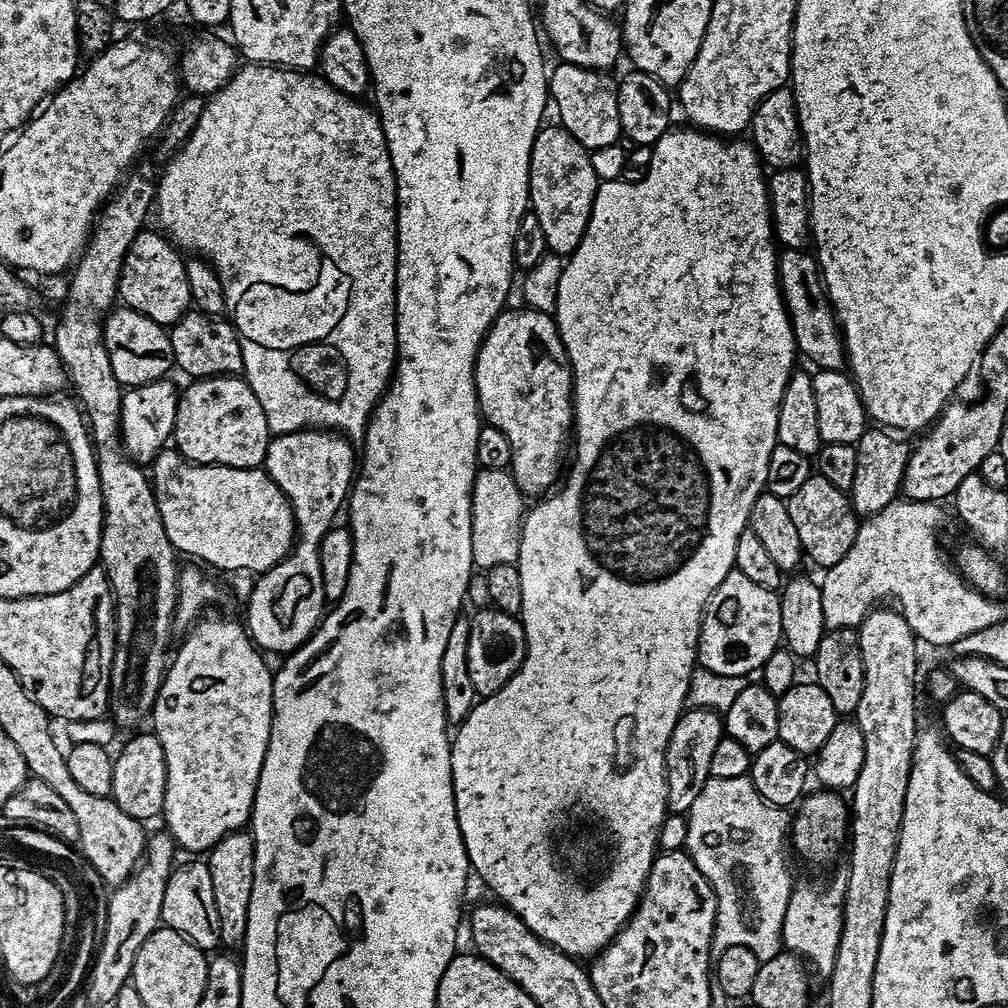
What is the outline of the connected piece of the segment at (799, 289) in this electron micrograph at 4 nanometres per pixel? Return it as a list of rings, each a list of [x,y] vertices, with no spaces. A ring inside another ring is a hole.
[[[784,248],[777,255],[776,269],[780,275],[780,291],[784,294],[784,305],[788,308],[799,355],[809,356],[817,369],[843,369],[846,364],[844,337],[836,322],[836,311],[832,309],[828,291],[824,288],[824,279],[820,277],[820,265],[816,263],[815,255],[803,248]]]

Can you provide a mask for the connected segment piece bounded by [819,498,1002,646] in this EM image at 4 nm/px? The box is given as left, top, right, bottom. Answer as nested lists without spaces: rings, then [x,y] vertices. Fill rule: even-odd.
[[[897,498],[890,502],[890,506],[882,506],[878,514],[860,520],[854,546],[846,550],[846,555],[839,562],[834,562],[834,566],[827,568],[823,573],[824,580],[819,581],[825,629],[859,629],[860,623],[868,617],[869,612],[881,602],[888,602],[888,599],[893,600],[891,603],[906,618],[917,641],[924,643],[925,640],[928,644],[949,646],[960,638],[985,630],[1002,620],[999,606],[992,601],[995,599],[971,587],[961,576],[955,563],[940,553],[940,544],[936,541],[936,532],[944,528],[944,512],[940,508],[943,507],[931,500]]]

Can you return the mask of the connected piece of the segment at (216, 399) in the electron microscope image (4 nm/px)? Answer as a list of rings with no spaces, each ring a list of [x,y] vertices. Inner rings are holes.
[[[206,376],[191,381],[188,389],[179,393],[174,433],[174,448],[191,464],[221,464],[231,468],[259,468],[267,457],[270,441],[266,414],[262,402],[254,398],[247,380],[240,376]]]

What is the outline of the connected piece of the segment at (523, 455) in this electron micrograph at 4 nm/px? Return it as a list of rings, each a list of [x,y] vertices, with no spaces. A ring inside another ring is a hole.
[[[527,306],[521,309],[521,312],[501,312],[488,327],[488,333],[476,354],[476,398],[481,417],[502,430],[510,441],[510,471],[516,485],[525,497],[540,498],[557,487],[562,476],[560,459],[564,456],[564,443],[567,440],[569,443],[574,432],[572,367],[568,365],[568,355],[556,330],[555,319],[549,313],[534,312]]]

